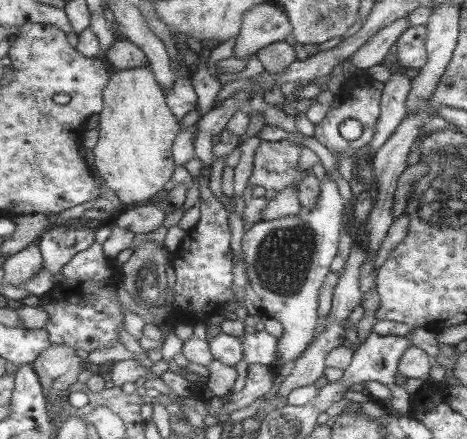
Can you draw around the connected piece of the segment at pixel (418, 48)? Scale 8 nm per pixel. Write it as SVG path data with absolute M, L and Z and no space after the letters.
M417 25L408 27L398 36L396 46L397 62L406 68L420 68L425 62L426 54L424 42L426 38L426 27Z

